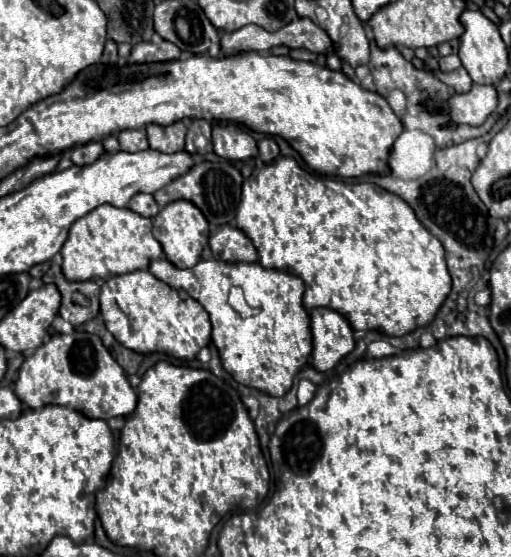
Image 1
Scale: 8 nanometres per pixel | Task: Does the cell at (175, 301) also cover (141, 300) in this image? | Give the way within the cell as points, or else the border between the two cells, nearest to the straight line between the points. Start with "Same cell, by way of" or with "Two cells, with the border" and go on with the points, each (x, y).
Same cell, by way of (159, 287)

